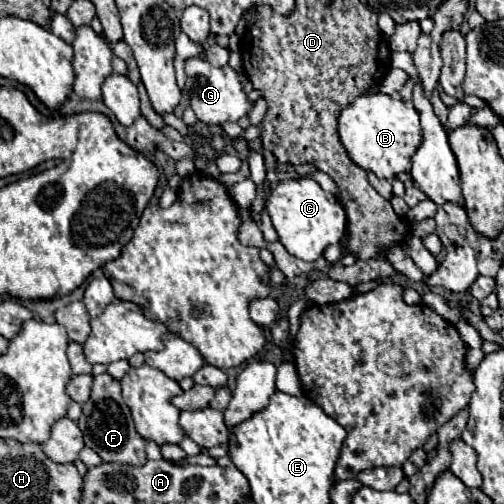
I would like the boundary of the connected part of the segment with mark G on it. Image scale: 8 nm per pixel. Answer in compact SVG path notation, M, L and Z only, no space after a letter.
M190 57L184 63L186 71L186 91L190 95L190 107L196 113L198 121L204 125L222 125L224 121L238 121L240 117L248 115L252 103L242 91L238 73L232 67L214 67L204 57Z

